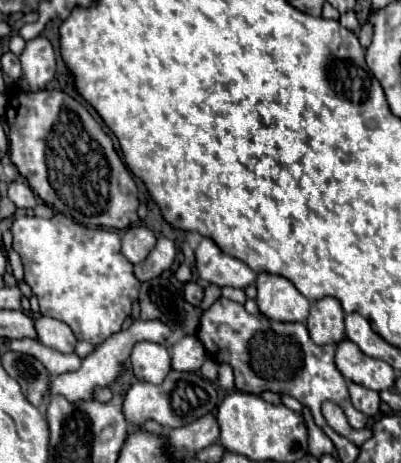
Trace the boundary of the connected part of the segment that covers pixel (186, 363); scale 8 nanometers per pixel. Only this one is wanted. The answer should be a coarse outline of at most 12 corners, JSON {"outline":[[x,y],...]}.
{"outline":[[195,335],[173,345],[171,365],[197,371],[209,353]]}

